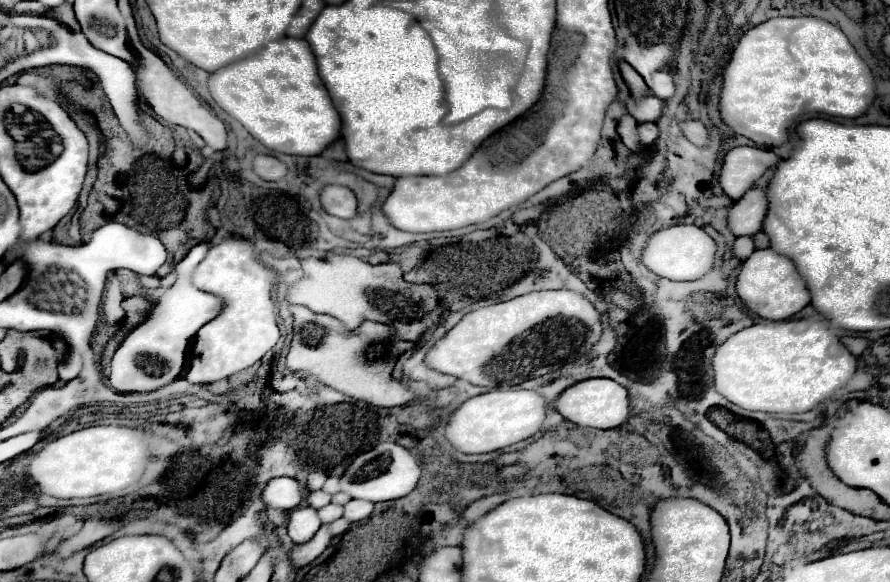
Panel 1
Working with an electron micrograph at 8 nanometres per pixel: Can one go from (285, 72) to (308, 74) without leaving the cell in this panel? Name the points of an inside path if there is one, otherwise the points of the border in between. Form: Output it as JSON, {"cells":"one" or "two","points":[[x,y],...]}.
{"cells":"one","points":[[284,69]]}

